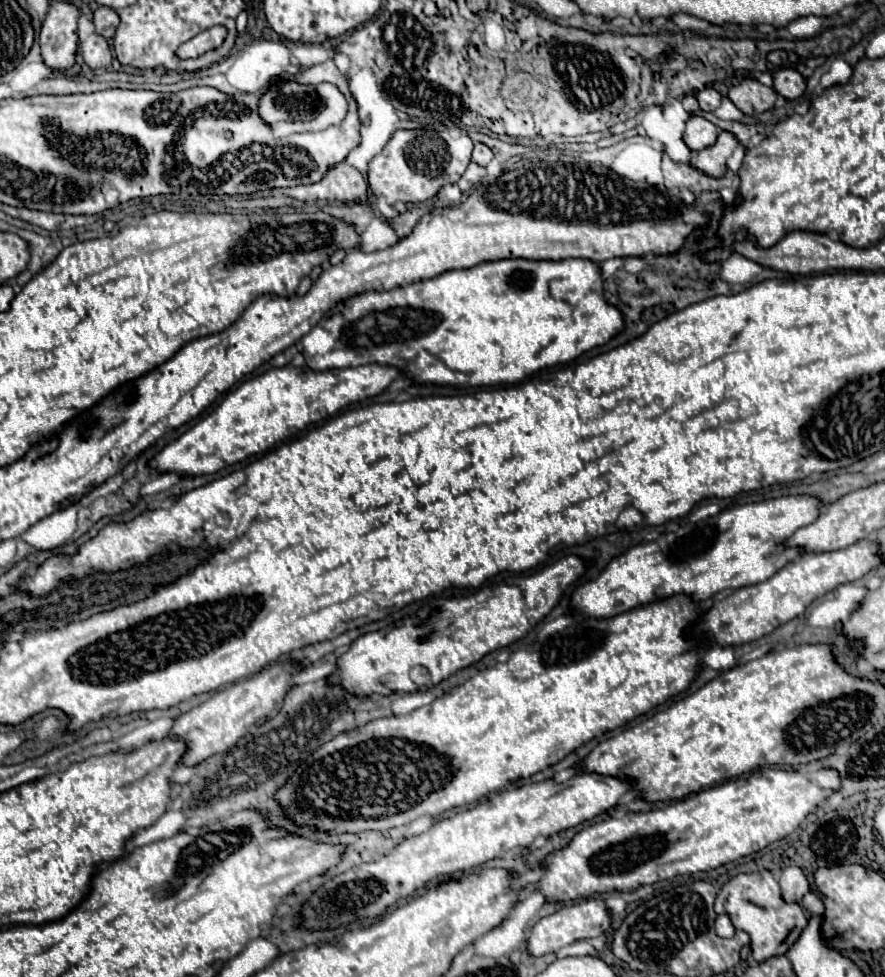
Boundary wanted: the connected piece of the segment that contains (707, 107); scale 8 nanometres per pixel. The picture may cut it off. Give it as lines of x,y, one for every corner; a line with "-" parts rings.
708,87
708,89
698,91
698,93
696,93
696,99
698,99
702,111
716,111
716,109
720,107
722,95
720,95
714,87

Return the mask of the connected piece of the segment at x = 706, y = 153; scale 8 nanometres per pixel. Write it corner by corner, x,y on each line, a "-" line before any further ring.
718,131
716,143
702,151
694,151
690,165
704,171
710,177
722,177
726,173
726,159
734,153
736,147
738,147
738,139
734,133

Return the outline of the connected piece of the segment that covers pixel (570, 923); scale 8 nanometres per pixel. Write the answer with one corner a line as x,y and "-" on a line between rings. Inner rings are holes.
582,899
574,905
566,905
562,909
558,909
556,913
542,917
532,929
530,929
530,937
528,937
528,953
532,957
542,957
548,953
556,953
558,949
578,941
578,939
590,939
590,937
598,937
602,935
606,929
610,927
610,913
604,907
604,903
600,899

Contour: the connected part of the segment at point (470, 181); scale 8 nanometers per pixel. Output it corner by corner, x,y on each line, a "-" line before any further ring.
470,163
468,169
466,169
466,173
462,175
462,179
458,181
458,185
460,185
462,191
468,191
468,189
472,189
484,175
486,175
486,169
484,169
484,167
480,167
480,165
476,165
476,163

